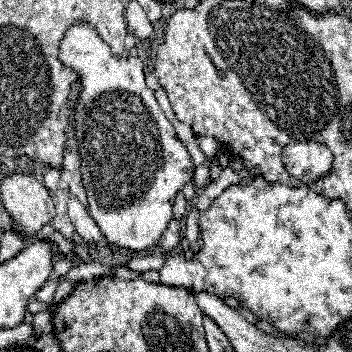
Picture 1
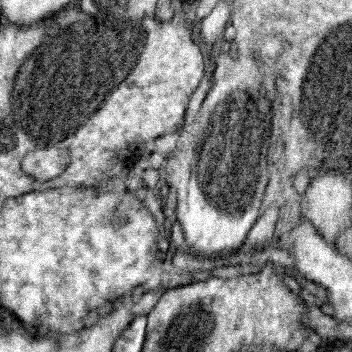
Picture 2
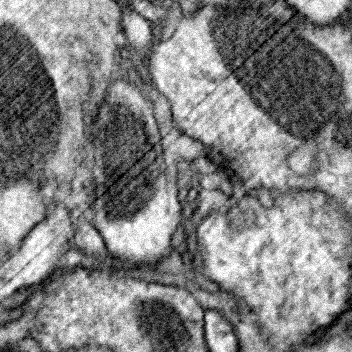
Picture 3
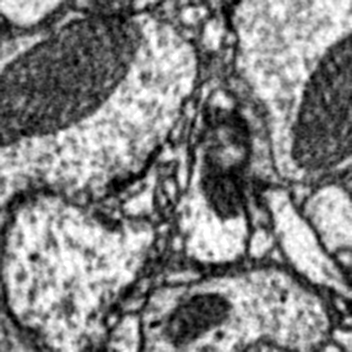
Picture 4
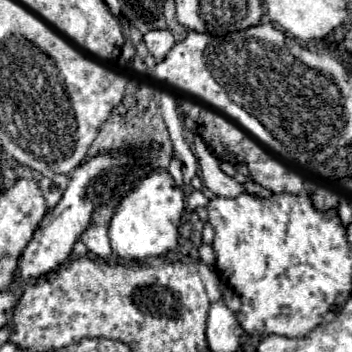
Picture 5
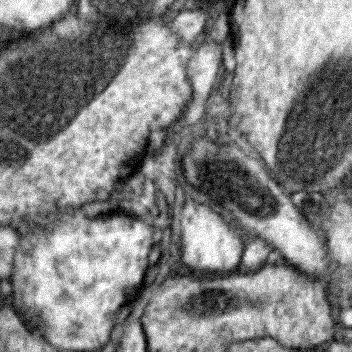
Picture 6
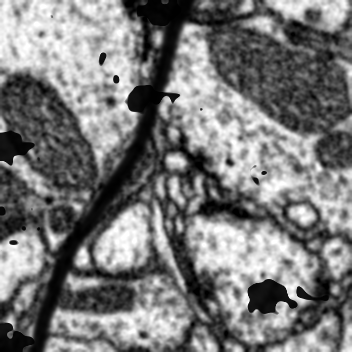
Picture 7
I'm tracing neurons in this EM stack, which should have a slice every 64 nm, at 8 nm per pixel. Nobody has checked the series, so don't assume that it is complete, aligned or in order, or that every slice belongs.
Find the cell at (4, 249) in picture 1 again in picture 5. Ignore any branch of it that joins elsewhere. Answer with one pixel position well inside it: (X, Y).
(3, 276)

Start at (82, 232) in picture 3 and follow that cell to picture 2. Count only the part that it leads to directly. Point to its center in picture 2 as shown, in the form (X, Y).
(263, 227)

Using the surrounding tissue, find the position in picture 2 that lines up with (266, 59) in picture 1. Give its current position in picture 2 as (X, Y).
(84, 72)

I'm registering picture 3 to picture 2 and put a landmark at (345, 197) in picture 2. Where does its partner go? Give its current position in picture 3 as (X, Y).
(2, 200)

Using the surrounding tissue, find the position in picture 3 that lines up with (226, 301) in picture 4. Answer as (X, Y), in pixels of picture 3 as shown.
(131, 303)

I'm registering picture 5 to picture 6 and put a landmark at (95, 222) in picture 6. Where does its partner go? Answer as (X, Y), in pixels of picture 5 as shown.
(270, 208)

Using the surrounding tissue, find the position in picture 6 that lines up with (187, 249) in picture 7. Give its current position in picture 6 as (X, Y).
(148, 259)

